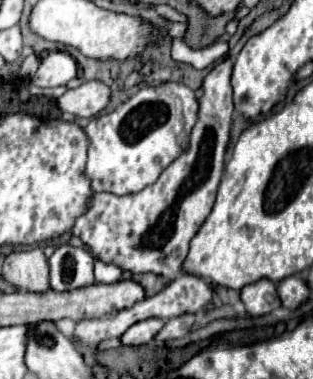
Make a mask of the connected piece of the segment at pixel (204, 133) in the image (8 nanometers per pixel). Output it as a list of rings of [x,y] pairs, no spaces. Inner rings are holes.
[[[230,59],[216,65],[206,75],[202,95],[198,99],[198,121],[190,133],[190,145],[162,171],[154,185],[122,197],[114,193],[90,195],[86,211],[76,217],[70,233],[82,239],[94,259],[114,263],[124,272],[130,271],[134,275],[153,272],[164,275],[164,279],[168,281],[184,275],[184,271],[180,269],[184,255],[176,245],[188,245],[194,233],[198,233],[202,221],[208,217],[214,205],[216,189],[222,179],[224,151],[230,141],[234,111],[230,75]]]

